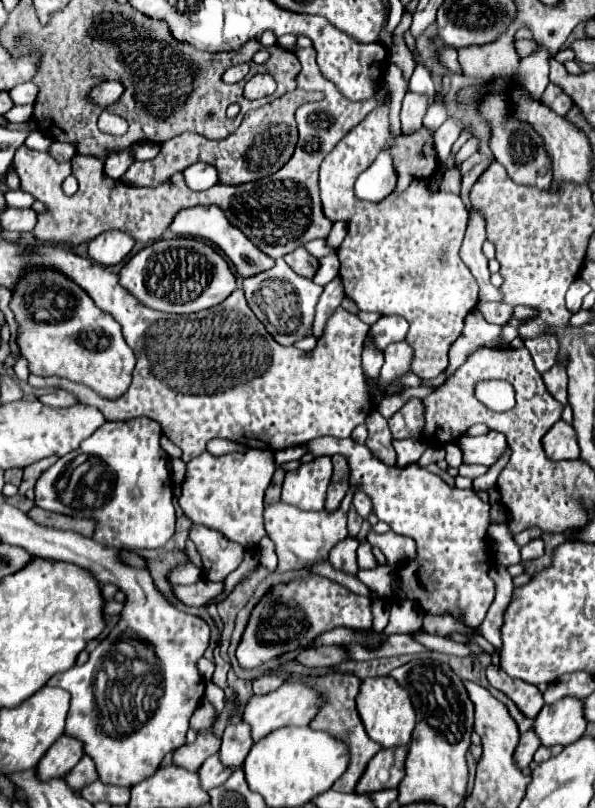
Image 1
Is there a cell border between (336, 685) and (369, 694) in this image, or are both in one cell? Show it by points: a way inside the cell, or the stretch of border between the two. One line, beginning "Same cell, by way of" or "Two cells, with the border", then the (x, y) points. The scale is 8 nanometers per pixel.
Two cells, with the border (362, 679), (359, 695), (356, 699), (359, 716), (369, 738), (377, 742), (379, 746), (382, 746), (382, 749)

